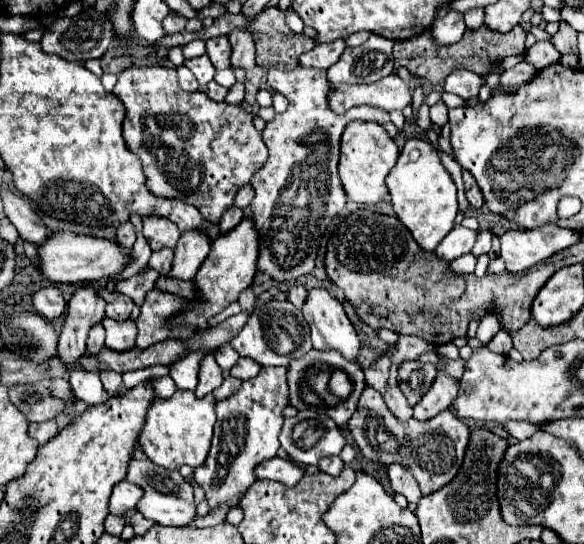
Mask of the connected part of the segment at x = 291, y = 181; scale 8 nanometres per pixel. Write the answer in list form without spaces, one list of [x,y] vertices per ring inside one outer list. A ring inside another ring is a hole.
[[[272,68],[268,72],[268,84],[274,92],[284,94],[290,106],[284,114],[276,114],[262,132],[264,144],[268,146],[268,160],[250,180],[256,196],[244,212],[252,214],[260,232],[258,270],[268,272],[278,282],[290,282],[312,272],[320,242],[328,232],[326,228],[330,228],[346,206],[346,194],[338,178],[338,146],[344,126],[352,120],[372,120],[382,124],[390,138],[394,138],[398,130],[390,122],[388,112],[374,106],[354,106],[342,116],[330,112],[326,104],[326,92],[330,88],[326,72]],[[294,188],[308,188],[306,206],[302,206],[304,198]],[[270,208],[276,208],[276,214],[272,214]]]

